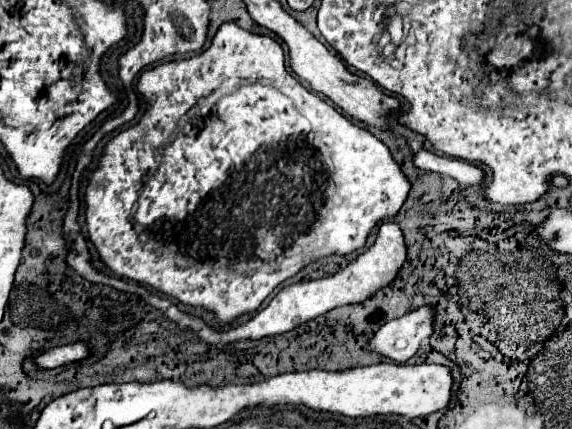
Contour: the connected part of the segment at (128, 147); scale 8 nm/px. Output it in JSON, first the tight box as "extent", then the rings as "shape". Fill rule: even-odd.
{"extent":[86,22,410,326],"shape":[[[232,22],[218,28],[210,48],[200,56],[164,62],[142,72],[138,78],[138,94],[145,101],[138,124],[108,142],[100,168],[90,178],[92,184],[86,190],[88,238],[96,246],[102,262],[106,262],[114,274],[158,288],[186,306],[214,310],[220,326],[226,326],[240,314],[254,312],[276,286],[312,260],[330,254],[346,256],[360,250],[366,244],[370,230],[382,218],[396,216],[410,192],[410,182],[390,156],[390,150],[368,130],[352,124],[330,102],[306,90],[286,70],[284,50],[278,42],[270,36],[246,32]],[[302,116],[312,124],[308,144],[320,152],[322,174],[318,178],[322,184],[318,184],[318,180],[312,180],[316,184],[308,184],[306,176],[302,176],[302,150],[306,150],[306,140],[302,140],[302,136],[306,136],[306,128],[310,128]],[[158,150],[162,150],[158,174],[144,180],[150,170],[156,168]],[[136,200],[138,210],[134,220],[138,220],[142,228],[148,228],[148,236],[136,232],[130,218]],[[194,208],[200,208],[198,220],[214,218],[214,222],[200,222],[196,230],[186,232],[182,220],[186,220]]]}

